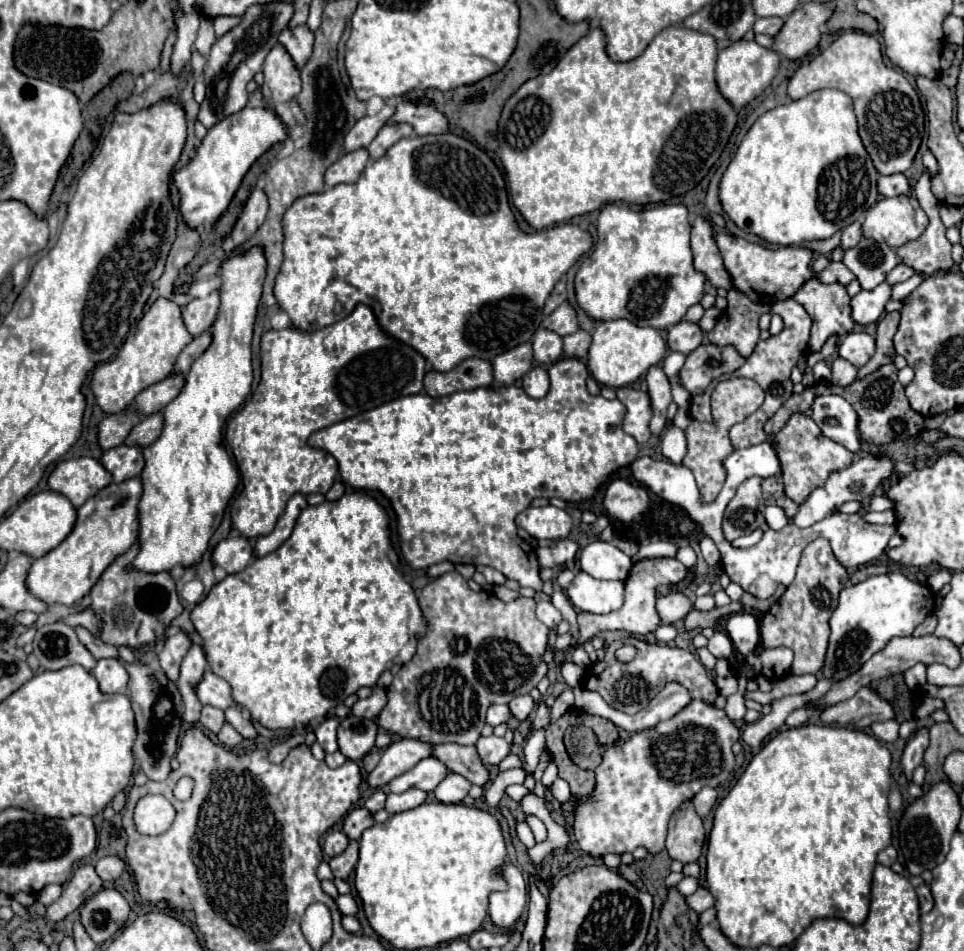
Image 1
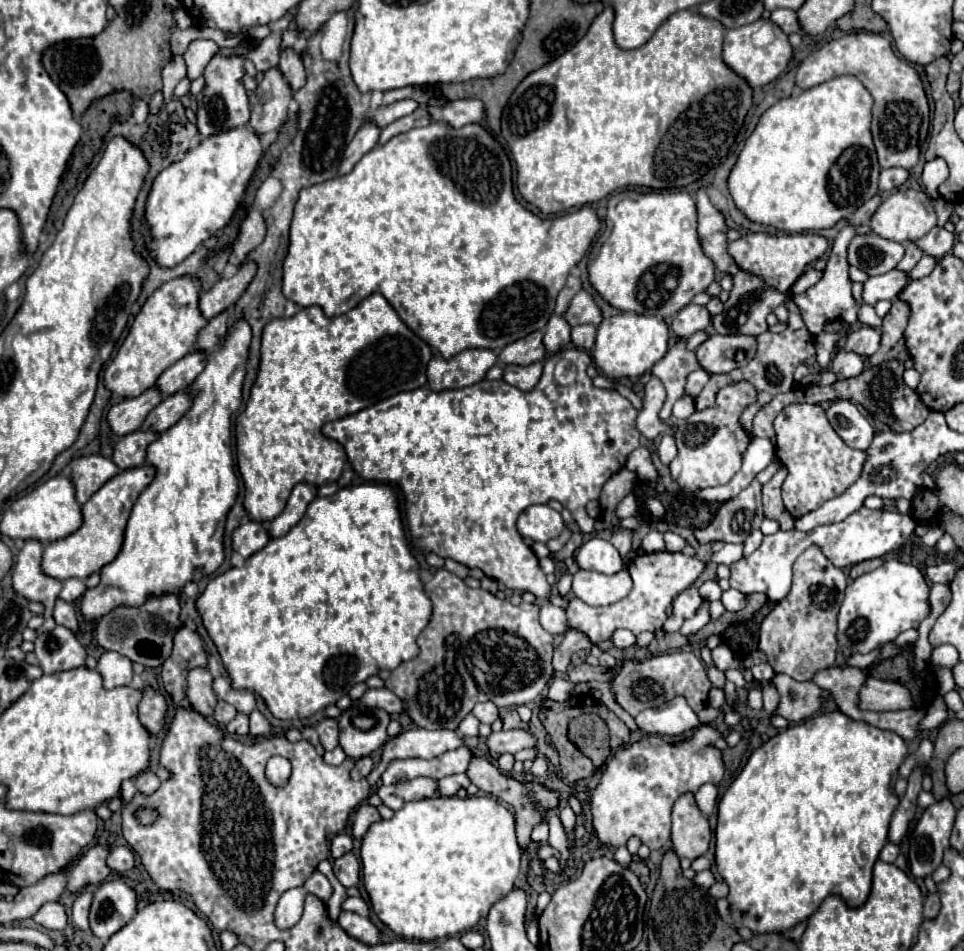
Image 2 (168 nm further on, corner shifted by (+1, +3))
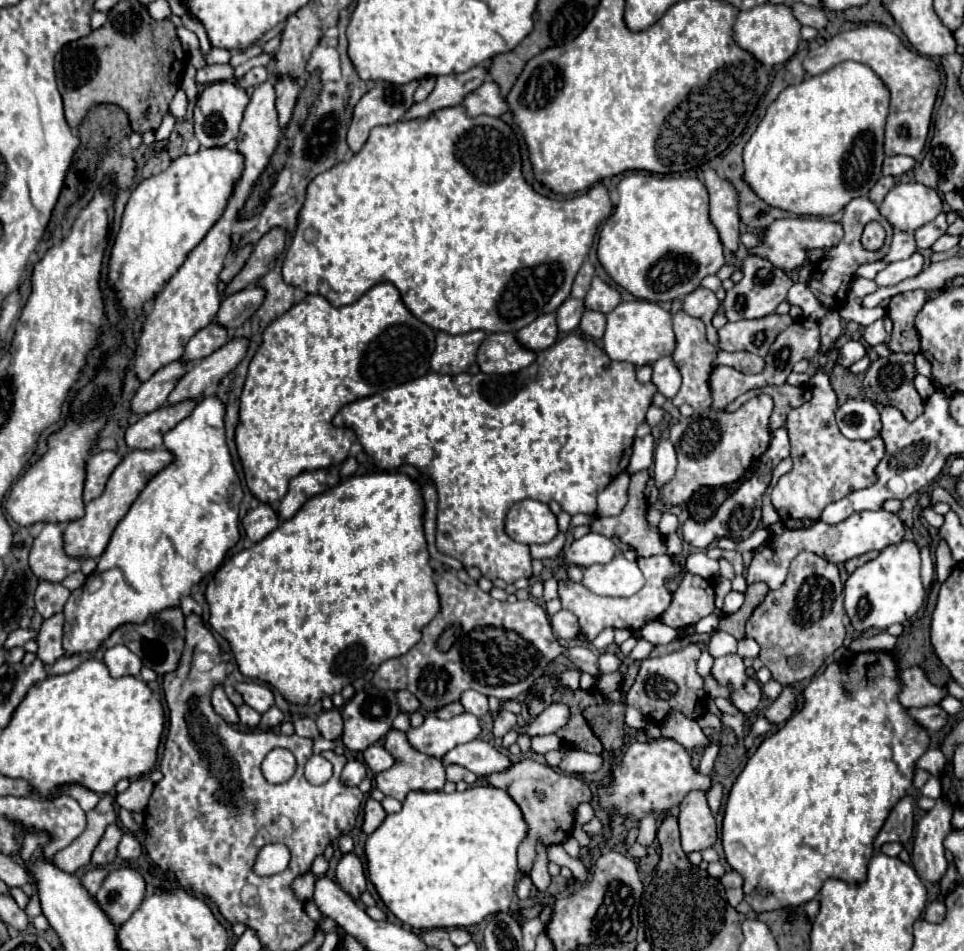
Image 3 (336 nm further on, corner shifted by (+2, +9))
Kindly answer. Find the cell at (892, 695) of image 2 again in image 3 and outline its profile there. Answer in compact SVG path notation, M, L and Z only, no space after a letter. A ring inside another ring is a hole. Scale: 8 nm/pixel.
M909 667L901 671L901 681L903 681L903 691L899 695L899 701L903 707L929 707L929 705L939 705L947 695L947 687L945 687L945 695L943 689L933 685L927 679L927 673L923 667Z

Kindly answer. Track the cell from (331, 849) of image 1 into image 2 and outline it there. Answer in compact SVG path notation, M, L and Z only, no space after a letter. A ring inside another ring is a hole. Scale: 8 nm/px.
M338 833L334 839L332 839L332 843L330 843L330 851L332 851L332 857L336 859L336 857L342 857L344 853L348 853L348 851L352 851L352 837L350 835L346 835L346 833Z

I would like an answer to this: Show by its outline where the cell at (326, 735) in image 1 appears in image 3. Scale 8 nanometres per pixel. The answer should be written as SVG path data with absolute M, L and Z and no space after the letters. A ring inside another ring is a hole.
M339 709L323 711L323 713L317 717L317 727L319 727L319 733L321 733L325 739L329 739L329 741L339 739L341 733L343 733L341 711L339 711Z

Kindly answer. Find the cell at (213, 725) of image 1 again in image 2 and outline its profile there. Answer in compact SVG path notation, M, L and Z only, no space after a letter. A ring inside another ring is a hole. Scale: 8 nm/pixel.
M218 701L216 709L214 709L214 721L218 725L226 725L228 721L232 721L232 717L236 717L236 709L224 701Z

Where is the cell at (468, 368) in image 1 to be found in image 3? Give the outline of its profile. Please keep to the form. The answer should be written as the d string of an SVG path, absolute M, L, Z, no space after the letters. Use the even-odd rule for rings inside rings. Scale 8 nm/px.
M469 331L463 335L437 333L437 347L431 357L431 369L445 375L465 371L473 361L477 347L485 339L485 331Z

